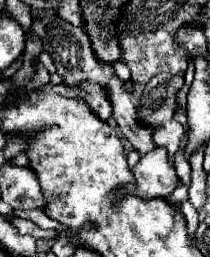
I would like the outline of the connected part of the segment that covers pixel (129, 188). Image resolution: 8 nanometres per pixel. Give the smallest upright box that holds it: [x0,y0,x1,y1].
[115,146,177,200]

